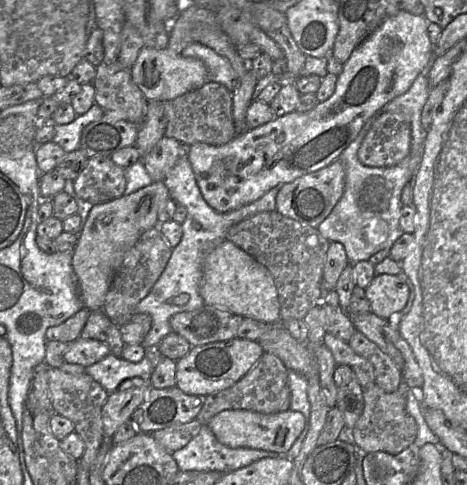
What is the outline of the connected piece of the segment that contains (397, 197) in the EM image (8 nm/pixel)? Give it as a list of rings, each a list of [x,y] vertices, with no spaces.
[[[377,111],[366,121],[357,137],[339,156],[346,172],[344,193],[333,211],[317,226],[324,238],[344,245],[352,265],[369,260],[380,250],[390,250],[404,234],[399,226],[402,191],[416,175],[416,162],[412,162],[410,157],[392,167],[369,167],[359,161],[358,150],[378,115]]]

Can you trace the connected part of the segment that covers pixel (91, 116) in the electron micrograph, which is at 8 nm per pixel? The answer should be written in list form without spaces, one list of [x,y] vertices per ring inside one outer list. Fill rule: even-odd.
[[[96,103],[82,115],[68,124],[55,125],[55,135],[52,142],[60,145],[66,153],[80,148],[80,139],[83,129],[90,123],[100,119],[105,111]]]

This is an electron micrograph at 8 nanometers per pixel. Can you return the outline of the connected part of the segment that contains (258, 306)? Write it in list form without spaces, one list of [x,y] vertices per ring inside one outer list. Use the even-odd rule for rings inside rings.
[[[223,241],[206,255],[200,294],[205,305],[267,324],[281,324],[278,292],[270,271],[231,241]]]

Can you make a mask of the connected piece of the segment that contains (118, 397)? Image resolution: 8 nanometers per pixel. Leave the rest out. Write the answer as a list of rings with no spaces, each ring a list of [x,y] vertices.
[[[135,377],[131,381],[134,387],[116,389],[109,394],[102,407],[104,437],[112,437],[118,427],[132,417],[152,387],[150,380]]]

